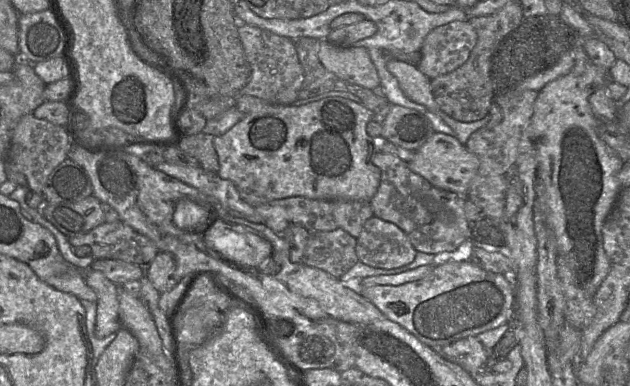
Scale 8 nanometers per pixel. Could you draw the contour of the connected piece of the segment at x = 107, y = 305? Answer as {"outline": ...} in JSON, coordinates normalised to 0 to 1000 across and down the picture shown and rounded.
{"outline":[[[127,697],[133,720],[154,764],[152,873],[163,878],[194,850],[189,821],[189,738],[173,725],[162,705]]]}

